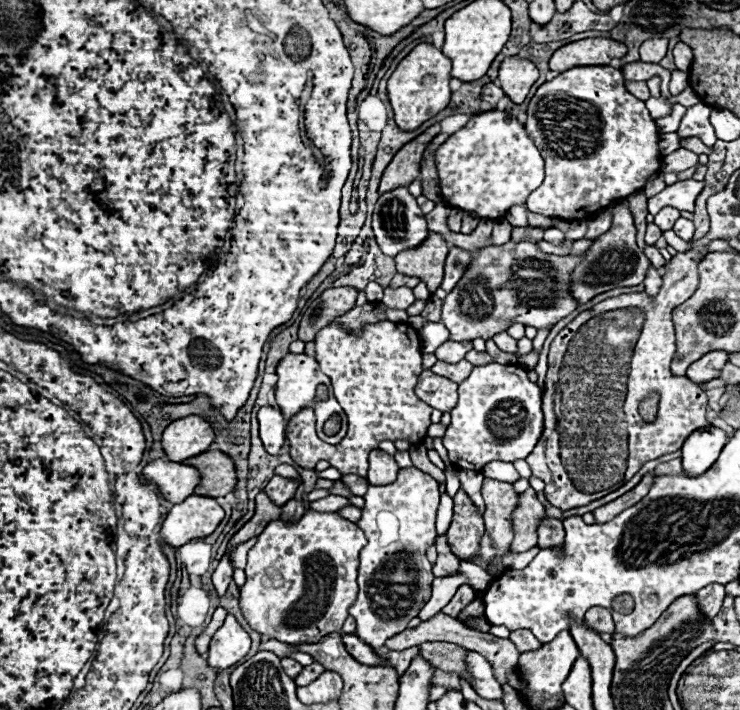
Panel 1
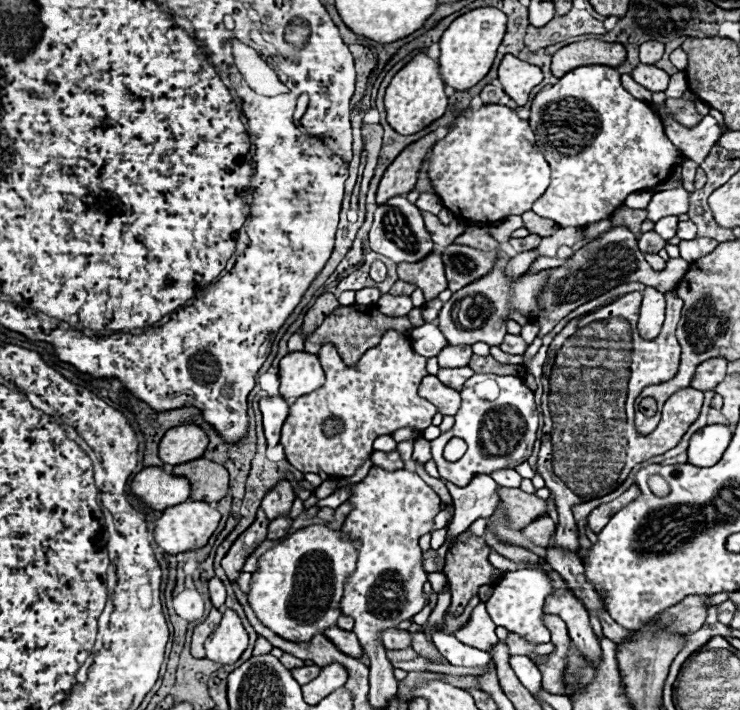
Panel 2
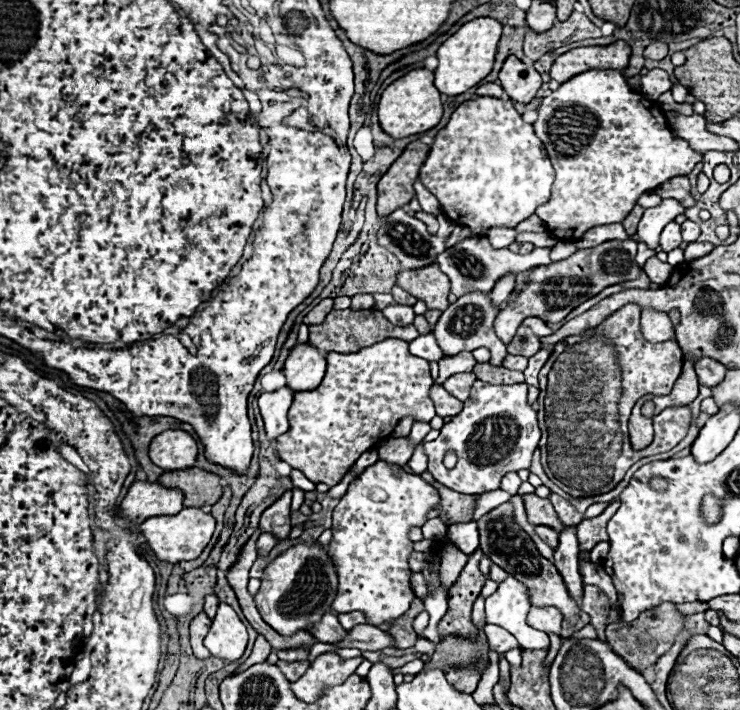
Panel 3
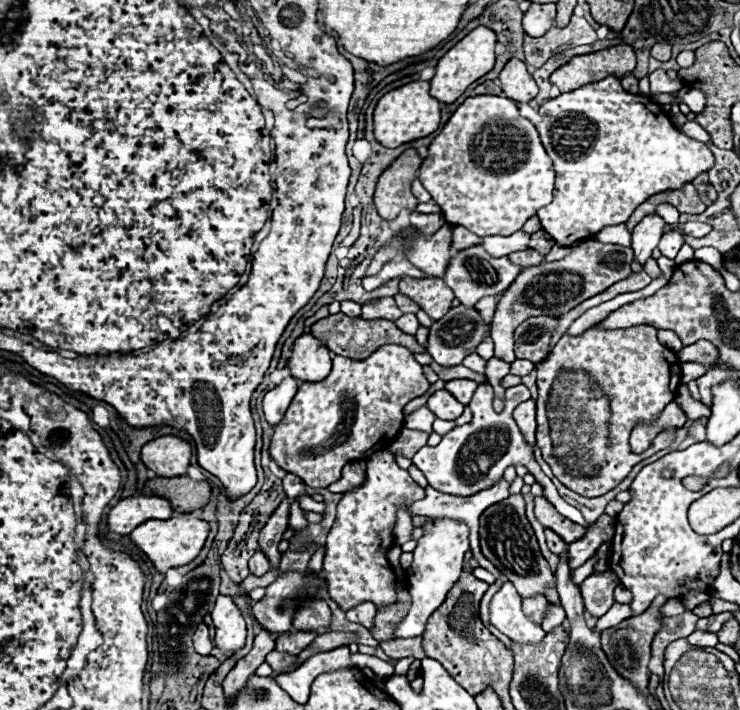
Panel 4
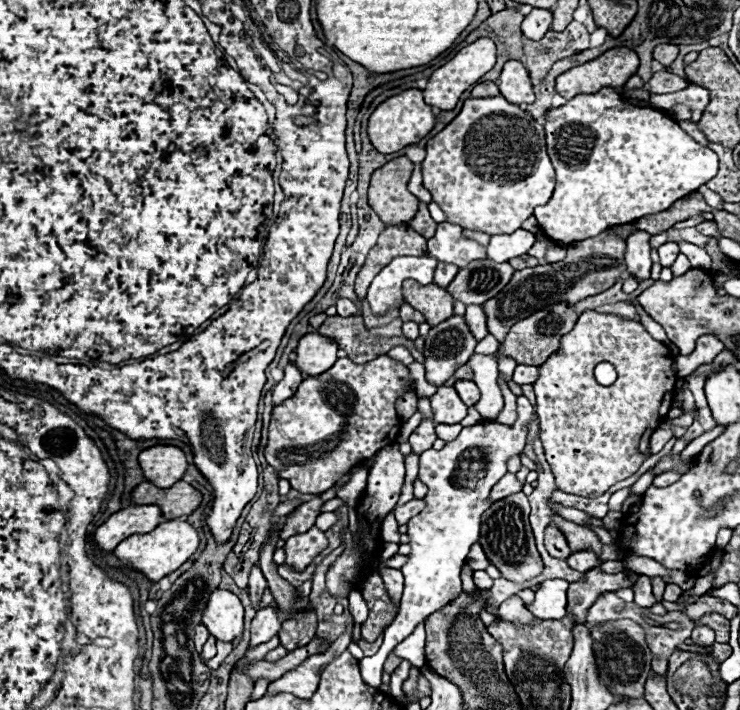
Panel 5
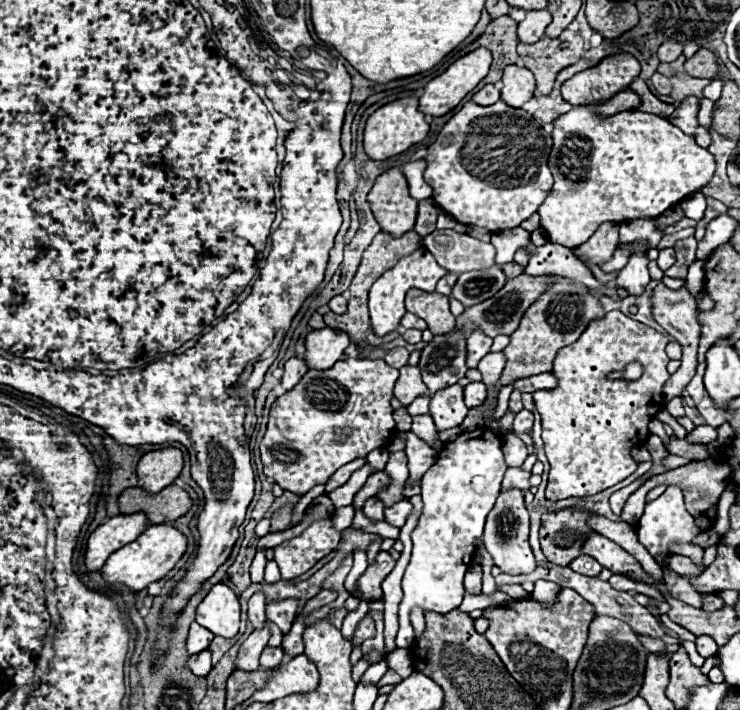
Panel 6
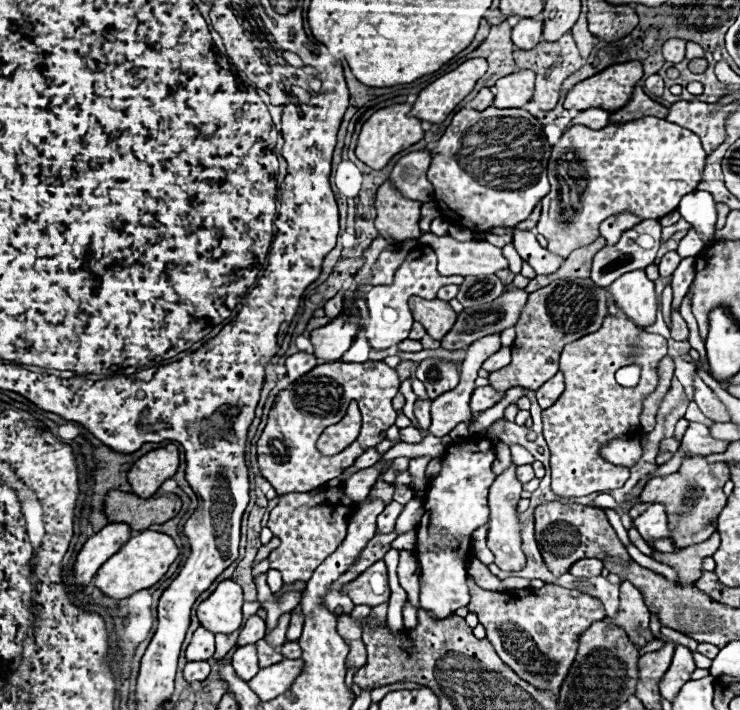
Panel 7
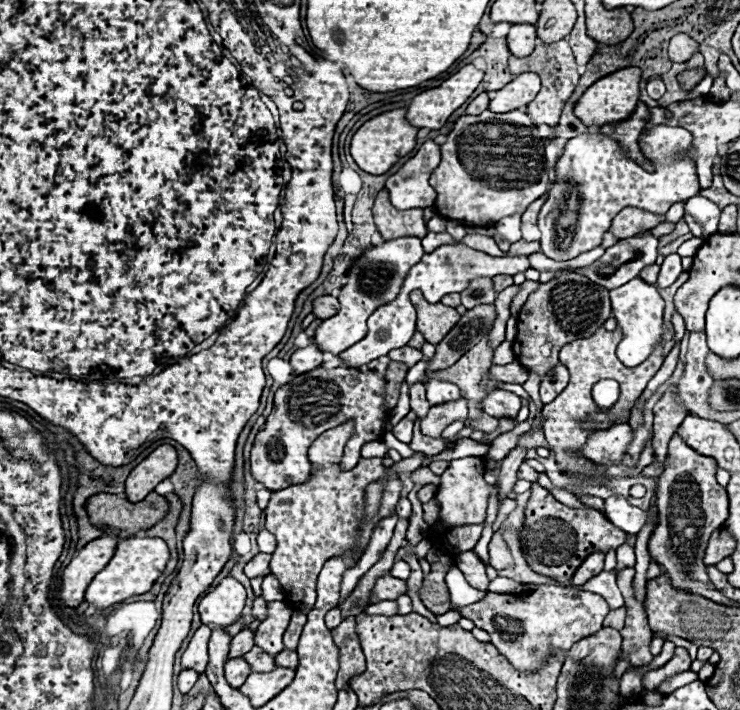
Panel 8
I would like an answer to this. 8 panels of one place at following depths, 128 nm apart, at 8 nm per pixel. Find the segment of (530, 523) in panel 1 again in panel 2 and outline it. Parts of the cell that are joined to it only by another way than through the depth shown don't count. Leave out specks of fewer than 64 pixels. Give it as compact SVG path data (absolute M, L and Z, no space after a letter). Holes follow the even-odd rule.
M542 516L542 518L534 520L532 524L528 524L528 526L522 530L522 534L524 534L526 538L530 538L530 540L532 540L534 544L538 544L538 546L548 546L548 544L552 542L554 530L556 530L556 524L552 522L552 518Z

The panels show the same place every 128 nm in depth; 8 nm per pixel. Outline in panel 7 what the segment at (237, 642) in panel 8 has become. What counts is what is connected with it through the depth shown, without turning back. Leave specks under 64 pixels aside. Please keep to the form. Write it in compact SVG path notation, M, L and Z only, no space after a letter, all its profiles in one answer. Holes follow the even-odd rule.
M252 616L246 620L242 632L240 632L240 638L238 638L238 646L248 646L248 644L256 644L258 640L264 638L264 632L266 632L266 624L264 620L260 620L258 616Z

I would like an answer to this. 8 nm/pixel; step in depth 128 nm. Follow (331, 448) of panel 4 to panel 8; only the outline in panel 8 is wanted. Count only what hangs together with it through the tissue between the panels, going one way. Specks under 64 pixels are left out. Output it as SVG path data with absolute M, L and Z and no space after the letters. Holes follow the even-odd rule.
M318 368L306 374L296 376L286 386L280 386L274 394L274 408L264 424L264 428L256 434L252 456L250 456L250 472L256 482L264 484L268 490L276 492L294 484L302 484L310 478L312 466L308 460L310 444L326 430L334 426L342 426L348 420L354 422L352 440L344 446L344 456L340 466L350 470L360 460L360 448L366 442L380 440L384 436L382 418L384 412L384 376L376 372L360 372L356 368Z

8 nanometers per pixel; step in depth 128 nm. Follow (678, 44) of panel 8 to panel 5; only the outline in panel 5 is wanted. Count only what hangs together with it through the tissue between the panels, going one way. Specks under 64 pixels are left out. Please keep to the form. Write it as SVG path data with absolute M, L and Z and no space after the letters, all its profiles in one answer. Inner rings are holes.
M662 44L654 48L654 60L658 60L664 66L670 66L676 56L678 56L678 46L674 44Z

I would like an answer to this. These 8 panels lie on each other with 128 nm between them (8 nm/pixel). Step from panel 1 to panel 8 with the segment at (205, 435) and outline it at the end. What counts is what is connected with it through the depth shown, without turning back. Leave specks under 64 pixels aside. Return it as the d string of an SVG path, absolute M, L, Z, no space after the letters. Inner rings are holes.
M170 444L158 446L146 460L142 460L126 478L126 498L138 502L146 498L156 484L166 480L178 464L178 454Z

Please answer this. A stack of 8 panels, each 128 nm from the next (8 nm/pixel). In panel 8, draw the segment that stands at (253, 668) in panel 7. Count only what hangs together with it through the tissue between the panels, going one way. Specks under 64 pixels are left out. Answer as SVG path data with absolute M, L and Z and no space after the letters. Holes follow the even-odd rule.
M232 658L224 666L224 676L230 682L230 686L242 686L248 674L250 674L250 666L242 658Z

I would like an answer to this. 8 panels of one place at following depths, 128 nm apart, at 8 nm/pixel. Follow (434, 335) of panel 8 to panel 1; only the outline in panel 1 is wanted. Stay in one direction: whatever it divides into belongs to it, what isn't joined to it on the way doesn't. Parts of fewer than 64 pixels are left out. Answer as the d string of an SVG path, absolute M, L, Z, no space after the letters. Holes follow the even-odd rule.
M432 234L418 248L404 250L402 254L398 254L394 258L396 270L404 276L420 278L432 294L442 284L446 254L448 254L446 242L438 234Z

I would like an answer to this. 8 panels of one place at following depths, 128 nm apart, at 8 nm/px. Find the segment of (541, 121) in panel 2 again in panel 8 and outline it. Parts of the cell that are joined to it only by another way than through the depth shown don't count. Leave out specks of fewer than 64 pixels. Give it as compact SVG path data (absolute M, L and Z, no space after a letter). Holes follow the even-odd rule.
M656 126L648 130L640 142L640 150L650 158L656 172L642 170L634 160L620 152L618 142L602 134L580 134L568 140L562 158L556 164L556 182L540 210L538 226L542 232L542 252L556 260L566 262L582 252L602 244L604 234L610 230L614 216L628 208L640 208L654 214L666 214L674 202L688 200L700 192L694 162L690 158L676 160L692 144L688 130L678 126Z

